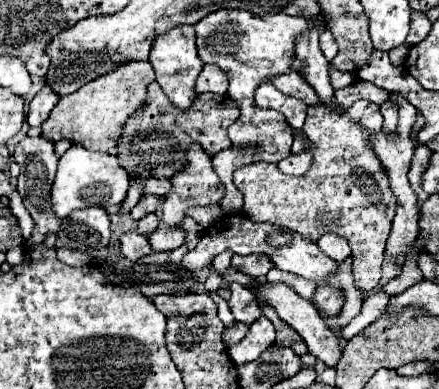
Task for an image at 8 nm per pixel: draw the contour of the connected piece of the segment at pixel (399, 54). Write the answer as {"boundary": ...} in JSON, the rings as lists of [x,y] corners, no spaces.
{"boundary":[[[402,44],[402,46],[398,46],[398,48],[394,48],[394,50],[390,50],[388,54],[390,54],[390,62],[394,64],[394,66],[402,66],[404,64],[404,60],[406,60],[406,56],[408,56],[408,44]]]}

